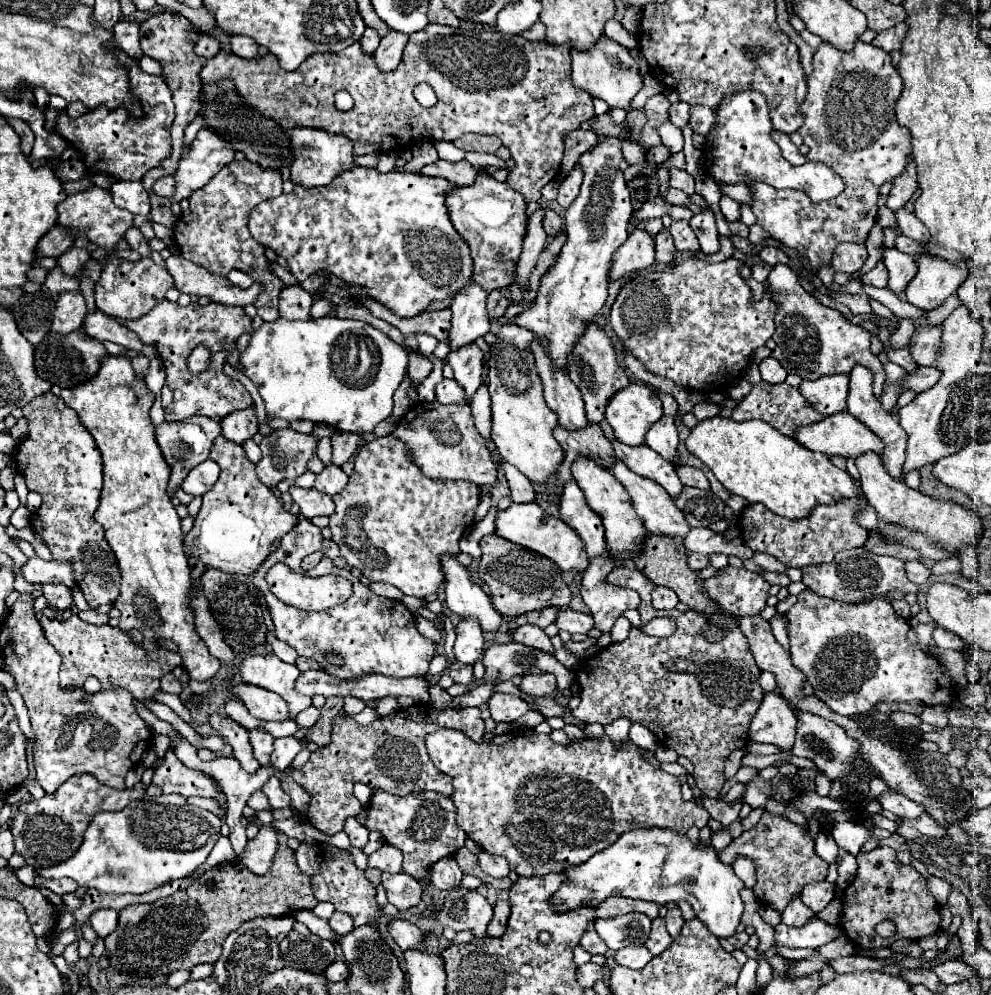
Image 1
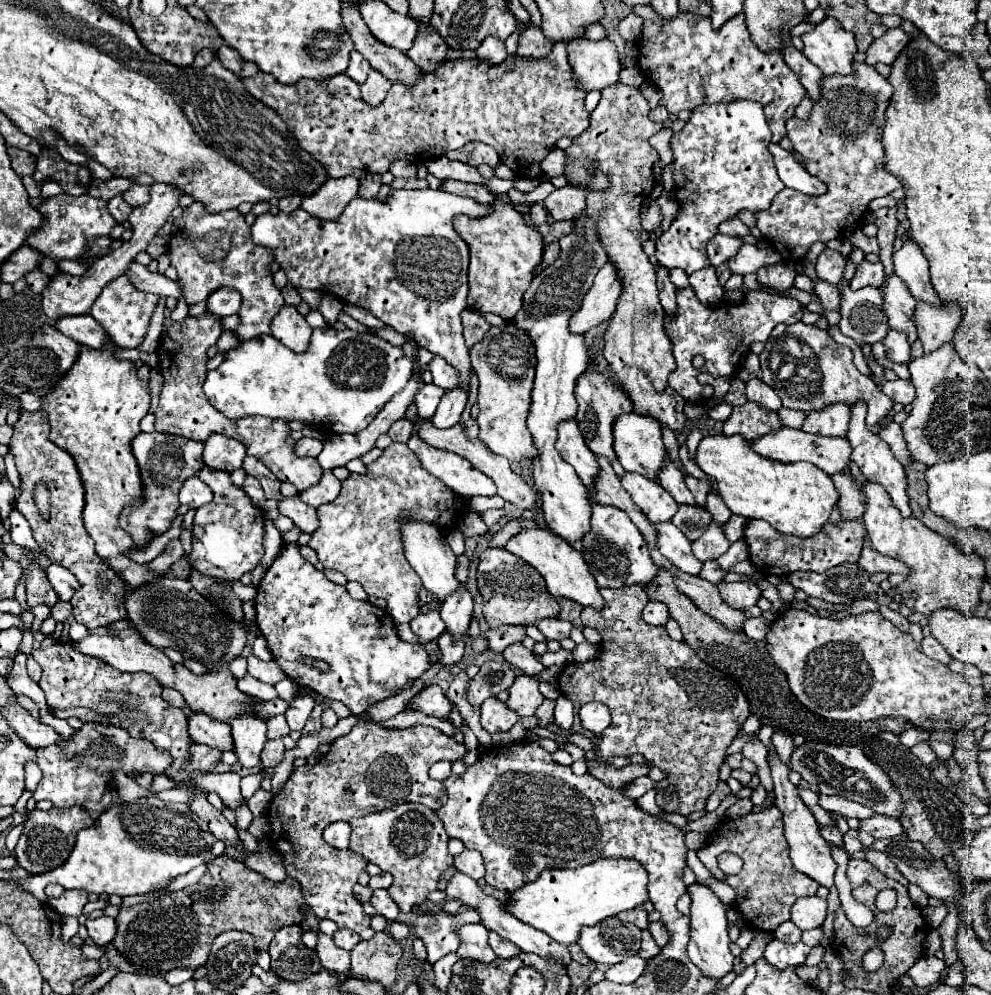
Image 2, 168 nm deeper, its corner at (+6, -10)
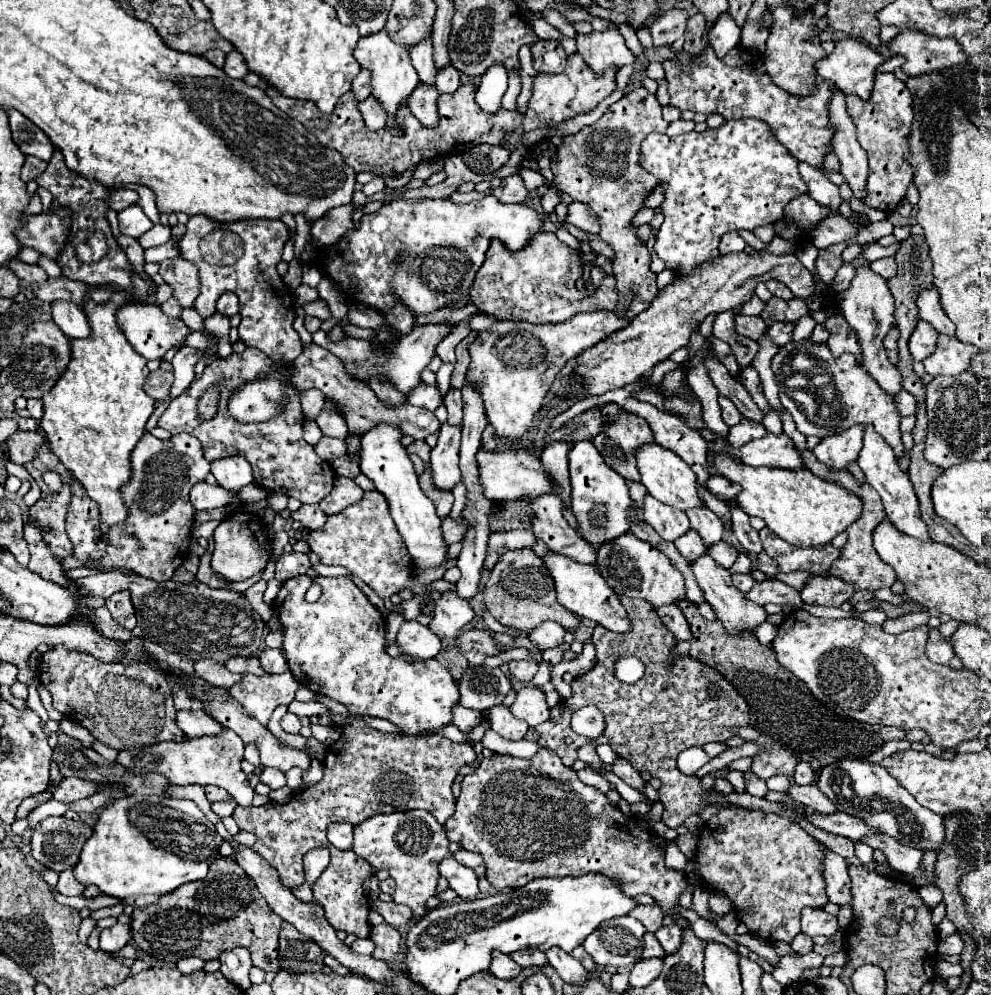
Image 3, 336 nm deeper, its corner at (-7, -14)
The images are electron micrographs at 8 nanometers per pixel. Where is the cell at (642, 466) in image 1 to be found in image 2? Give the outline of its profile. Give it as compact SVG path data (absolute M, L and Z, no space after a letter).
M625 474L621 478L621 484L651 524L671 522L679 506L659 482L649 482L641 478L641 474Z

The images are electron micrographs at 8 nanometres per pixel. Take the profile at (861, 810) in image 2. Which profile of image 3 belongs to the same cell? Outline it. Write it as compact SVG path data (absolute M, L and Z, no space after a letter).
M792 784L788 794L794 800L798 800L798 802L806 804L808 808L812 808L818 814L836 814L838 812L838 808L816 786L798 786L798 784Z

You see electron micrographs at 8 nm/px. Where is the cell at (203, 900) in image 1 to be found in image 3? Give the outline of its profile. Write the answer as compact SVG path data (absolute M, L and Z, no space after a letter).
M218 858L210 864L204 880L190 882L170 894L164 894L156 904L134 908L132 940L152 958L176 964L180 958L198 956L216 960L224 950L246 946L252 950L254 966L270 972L278 970L278 934L286 920L278 918L262 898L252 878L234 862L234 858Z

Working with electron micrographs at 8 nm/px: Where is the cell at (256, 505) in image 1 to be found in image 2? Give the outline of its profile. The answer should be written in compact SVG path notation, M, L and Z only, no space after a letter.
M205 470L197 474L213 490L213 500L195 512L195 530L193 530L193 552L189 554L189 564L205 576L239 580L245 572L253 570L263 556L263 512L257 510L249 496L233 486L229 474L217 470Z

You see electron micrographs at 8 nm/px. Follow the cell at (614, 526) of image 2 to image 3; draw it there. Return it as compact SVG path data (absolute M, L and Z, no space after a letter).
M632 532L622 534L610 542L604 542L596 552L598 552L598 560L596 560L598 572L618 596L642 598L648 600L654 608L684 598L686 590L684 590L682 574L670 564L670 560L658 548L650 546L650 542L642 542Z

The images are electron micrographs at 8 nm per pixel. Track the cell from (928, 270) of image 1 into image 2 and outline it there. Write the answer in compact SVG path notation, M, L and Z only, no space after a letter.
M925 302L917 304L915 310L915 322L917 322L917 334L923 344L925 354L935 352L943 344L949 344L955 336L955 330L961 322L957 306L939 306L933 310L933 306L925 306Z

